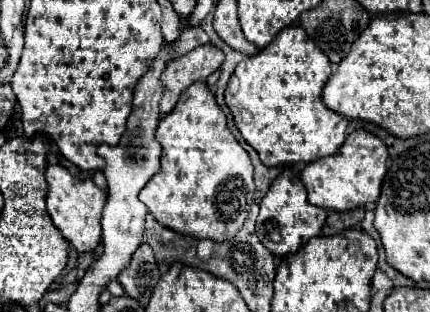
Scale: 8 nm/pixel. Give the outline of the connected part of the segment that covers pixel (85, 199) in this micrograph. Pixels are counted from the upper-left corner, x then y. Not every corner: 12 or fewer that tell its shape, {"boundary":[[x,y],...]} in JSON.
{"boundary":[[47,167],[47,211],[77,253],[101,241],[107,193]]}

